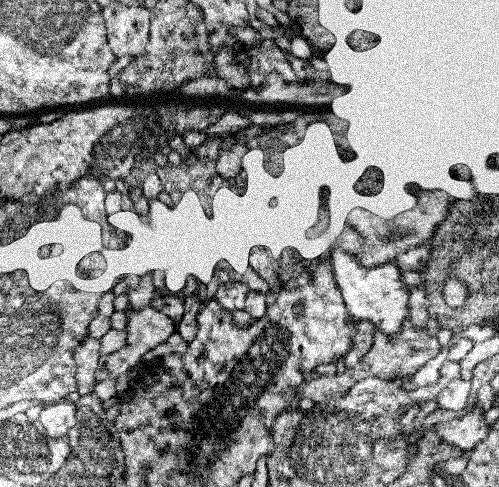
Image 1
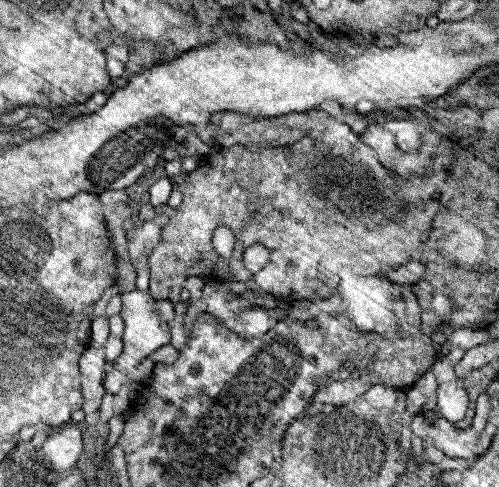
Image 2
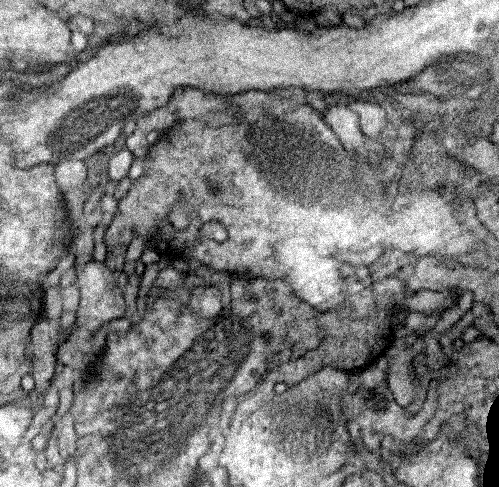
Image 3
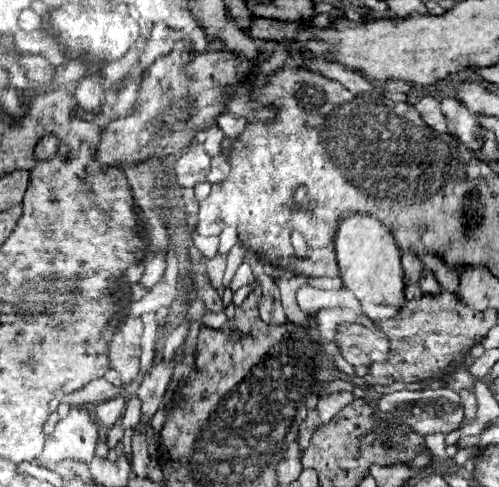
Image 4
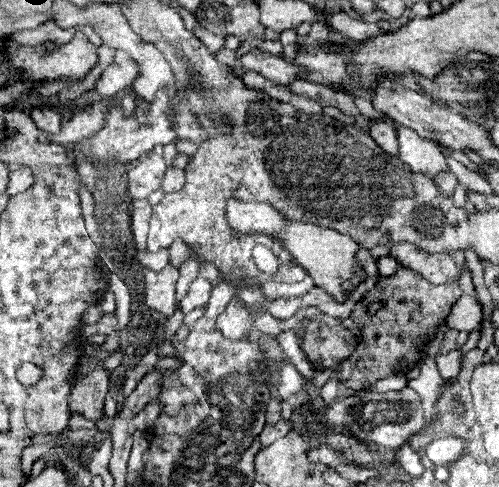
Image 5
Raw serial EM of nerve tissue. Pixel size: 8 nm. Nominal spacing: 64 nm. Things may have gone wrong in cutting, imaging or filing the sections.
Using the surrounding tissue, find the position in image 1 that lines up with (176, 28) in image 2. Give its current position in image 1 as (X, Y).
(177, 58)

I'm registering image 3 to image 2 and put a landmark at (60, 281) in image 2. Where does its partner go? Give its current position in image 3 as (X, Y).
(16, 250)

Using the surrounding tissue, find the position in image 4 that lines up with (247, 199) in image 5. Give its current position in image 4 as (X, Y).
(297, 180)

